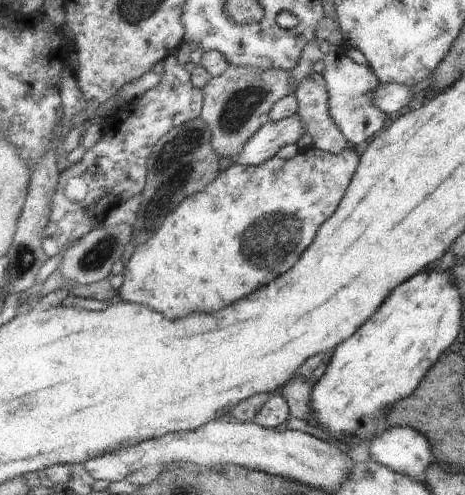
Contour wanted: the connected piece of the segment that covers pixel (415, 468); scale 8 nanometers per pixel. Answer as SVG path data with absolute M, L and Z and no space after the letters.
M412 427L391 428L370 442L369 452L372 460L413 479L437 463L429 438Z

